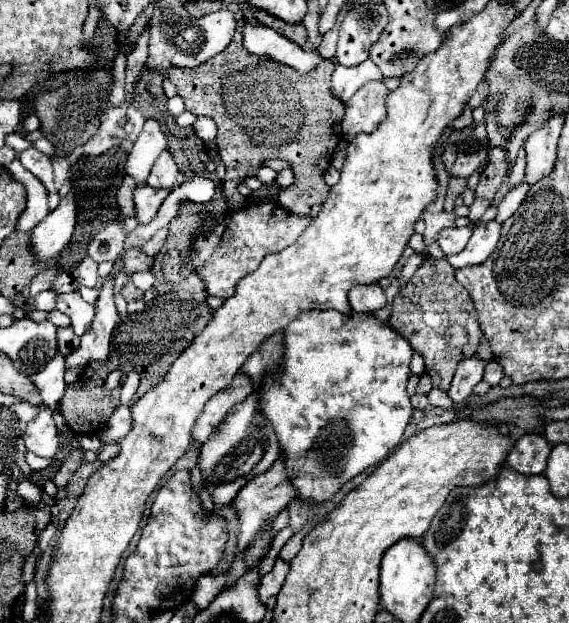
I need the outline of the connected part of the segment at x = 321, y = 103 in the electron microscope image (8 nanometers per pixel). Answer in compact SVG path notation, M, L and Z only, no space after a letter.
M238 28L238 36L232 38L232 44L212 60L198 64L196 68L168 68L168 80L176 86L178 94L186 102L186 110L192 114L206 114L216 122L218 134L216 144L220 158L226 166L226 176L222 180L224 196L228 200L228 210L242 208L242 196L236 192L236 186L244 176L254 174L256 168L266 158L280 158L292 164L294 168L294 184L282 188L278 192L278 202L288 212L310 214L316 216L324 206L324 200L330 192L330 186L324 182L324 172L330 168L330 158L340 144L340 122L344 116L344 104L330 92L330 74L334 70L334 62L322 58L320 66L310 74L300 74L294 68L274 62L270 58L252 56L242 46L242 34Z

